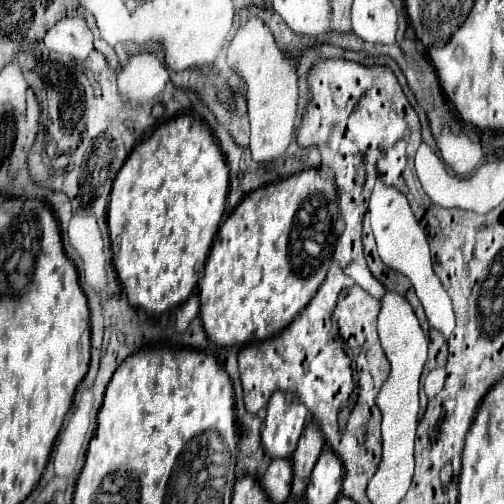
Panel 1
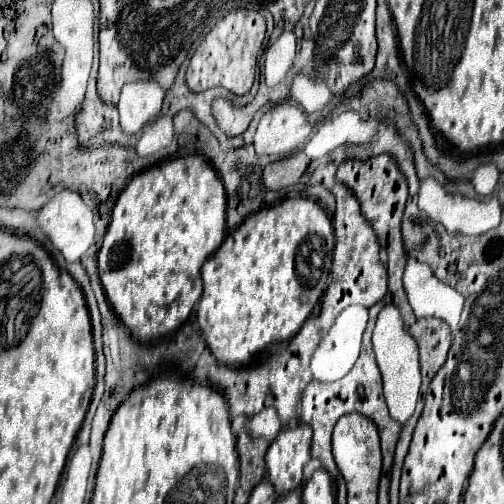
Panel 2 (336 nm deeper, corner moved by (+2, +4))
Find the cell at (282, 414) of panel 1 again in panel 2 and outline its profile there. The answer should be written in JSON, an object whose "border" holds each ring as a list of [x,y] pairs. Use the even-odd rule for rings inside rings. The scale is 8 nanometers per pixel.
{"border":[[[294,423],[286,425],[268,447],[266,479],[280,497],[302,487],[302,469],[310,459],[310,441],[312,429],[304,423]]]}

